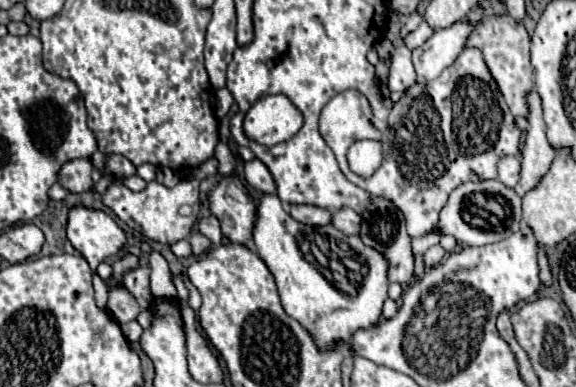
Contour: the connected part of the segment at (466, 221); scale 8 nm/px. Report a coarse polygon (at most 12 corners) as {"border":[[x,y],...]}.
{"border":[[498,180],[462,182],[436,234],[466,246],[520,228],[520,196]]}

